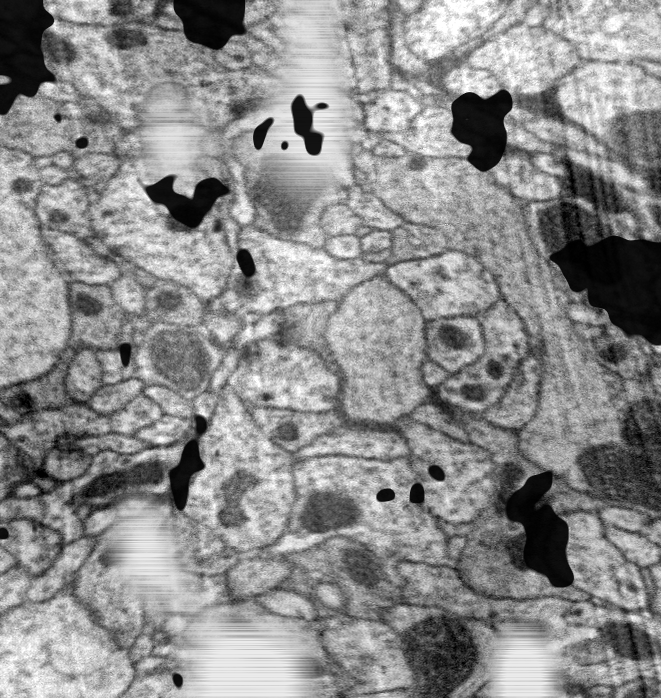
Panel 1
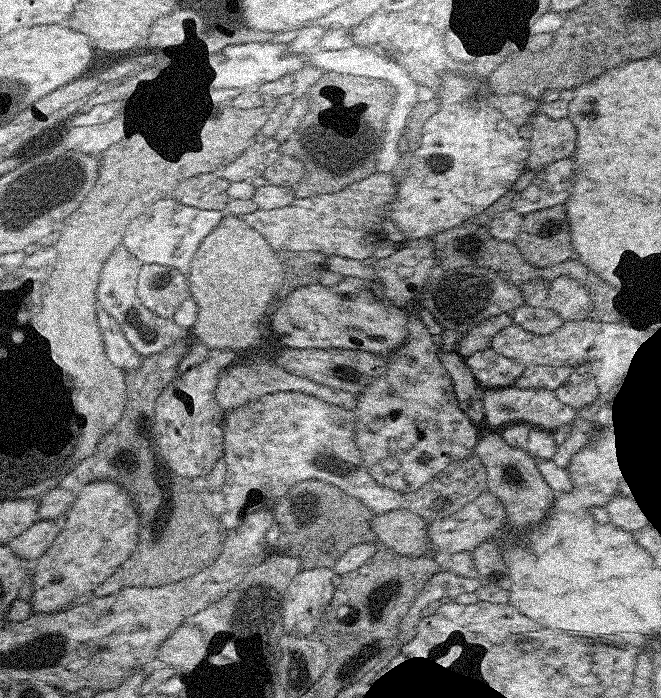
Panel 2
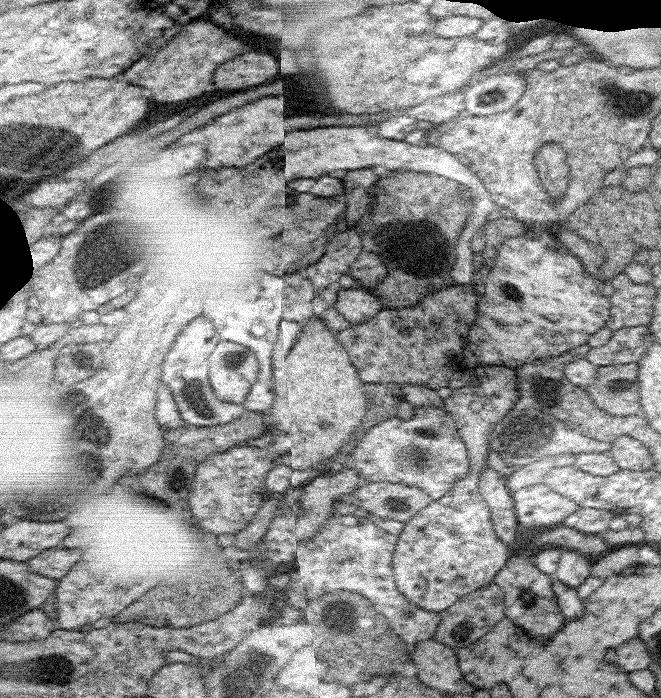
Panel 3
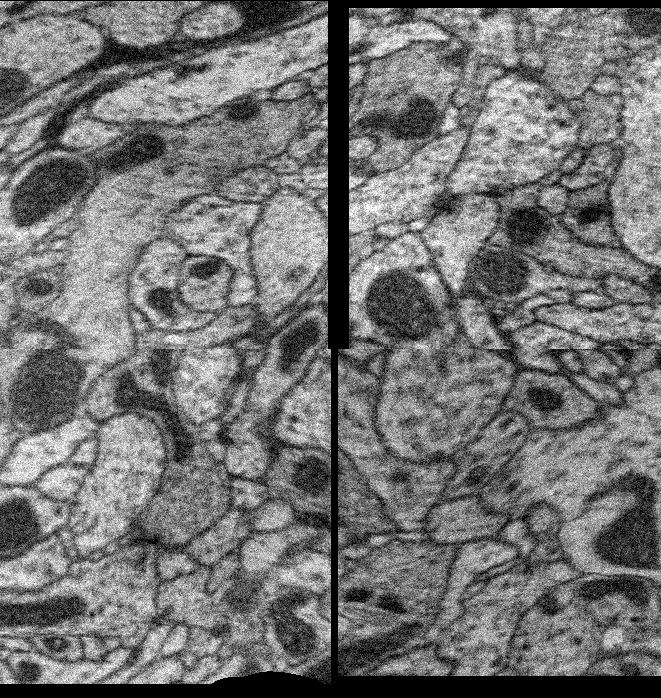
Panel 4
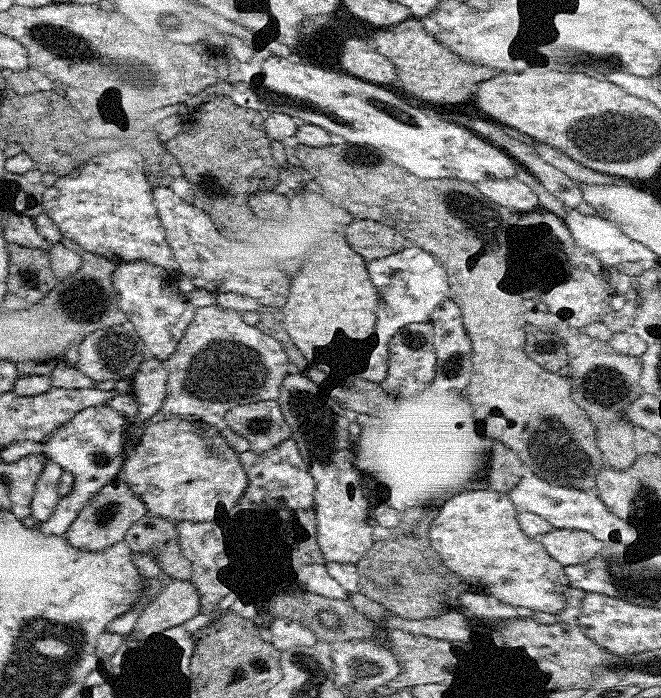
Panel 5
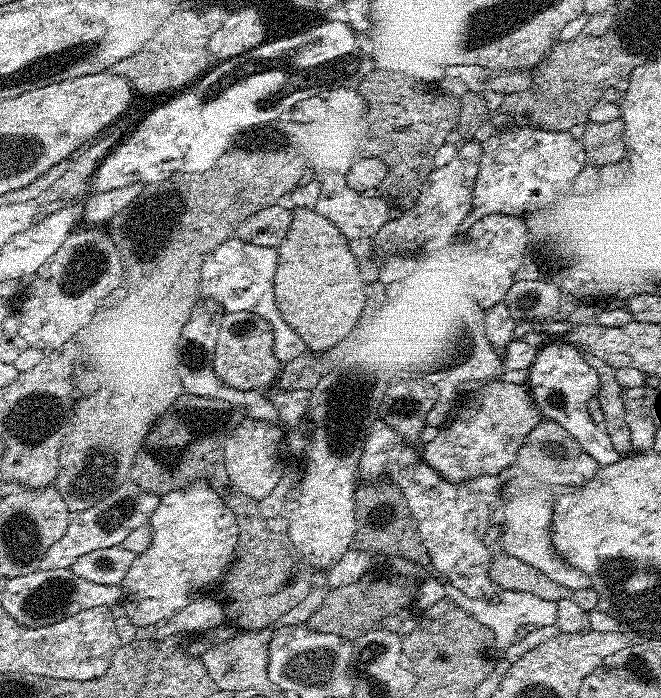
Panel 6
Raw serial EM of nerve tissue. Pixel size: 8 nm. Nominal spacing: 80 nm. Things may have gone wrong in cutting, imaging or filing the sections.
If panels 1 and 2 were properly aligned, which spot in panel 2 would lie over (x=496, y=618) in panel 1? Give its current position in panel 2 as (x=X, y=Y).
(x=197, y=594)

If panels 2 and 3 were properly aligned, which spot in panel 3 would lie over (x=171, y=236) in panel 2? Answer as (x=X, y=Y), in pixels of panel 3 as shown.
(x=255, y=311)

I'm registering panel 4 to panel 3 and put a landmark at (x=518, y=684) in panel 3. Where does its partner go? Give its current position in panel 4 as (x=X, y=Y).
(x=563, y=490)

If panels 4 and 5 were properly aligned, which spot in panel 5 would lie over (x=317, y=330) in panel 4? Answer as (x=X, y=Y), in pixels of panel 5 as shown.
(x=293, y=403)

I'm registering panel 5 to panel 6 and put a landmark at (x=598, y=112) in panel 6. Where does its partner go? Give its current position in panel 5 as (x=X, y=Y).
(x=29, y=165)

